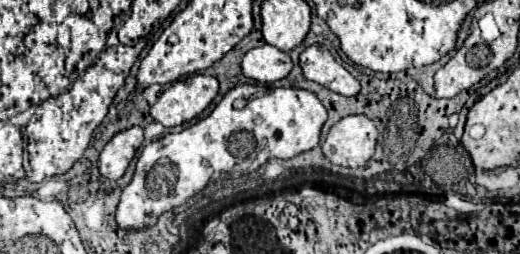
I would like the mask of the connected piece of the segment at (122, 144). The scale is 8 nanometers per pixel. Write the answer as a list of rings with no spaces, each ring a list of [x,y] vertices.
[[[130,127],[116,133],[100,153],[100,173],[108,179],[120,179],[144,141],[142,127]]]

